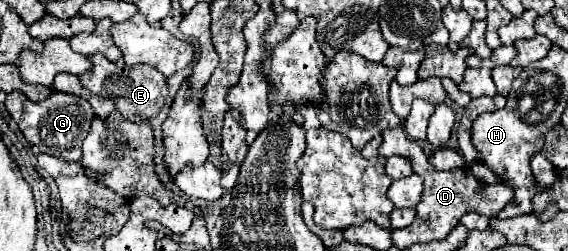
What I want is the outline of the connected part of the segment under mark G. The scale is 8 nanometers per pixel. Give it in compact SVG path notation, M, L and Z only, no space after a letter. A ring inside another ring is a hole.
M53 91L45 101L33 103L33 101L23 101L23 115L27 115L27 123L19 125L23 131L25 139L39 147L41 153L49 153L53 157L61 157L63 161L79 161L81 159L81 143L89 133L91 119L93 119L93 107L89 105L87 99L77 97L77 95L67 95Z

